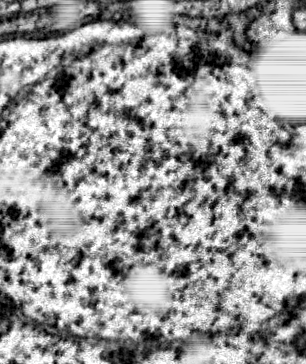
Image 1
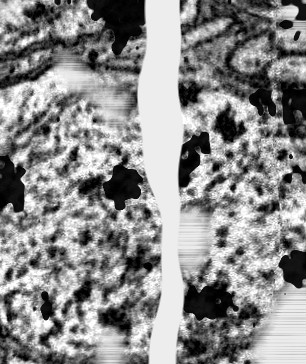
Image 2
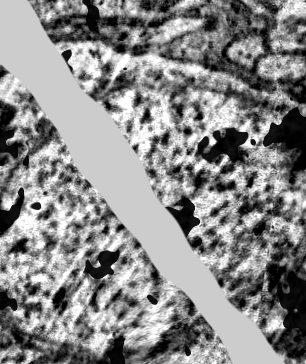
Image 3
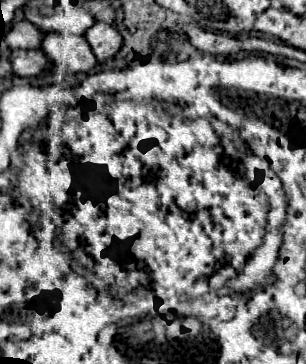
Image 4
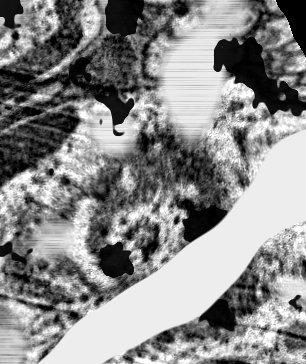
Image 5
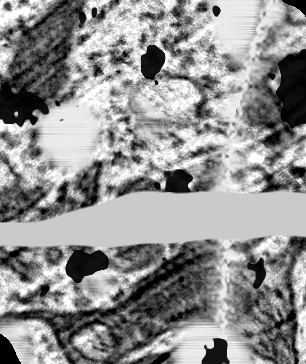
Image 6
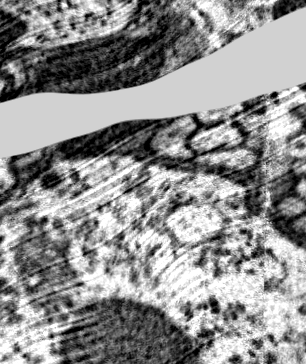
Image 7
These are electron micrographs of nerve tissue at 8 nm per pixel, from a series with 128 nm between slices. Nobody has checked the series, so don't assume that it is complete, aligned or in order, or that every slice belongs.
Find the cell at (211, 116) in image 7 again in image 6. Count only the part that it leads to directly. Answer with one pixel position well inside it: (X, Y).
(274, 242)

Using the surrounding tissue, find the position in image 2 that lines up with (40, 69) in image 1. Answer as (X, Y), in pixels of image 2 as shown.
(14, 110)

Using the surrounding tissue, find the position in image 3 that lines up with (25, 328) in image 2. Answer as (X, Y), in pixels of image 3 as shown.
(9, 321)

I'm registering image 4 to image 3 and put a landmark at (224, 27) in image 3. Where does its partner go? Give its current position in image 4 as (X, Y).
(123, 12)

